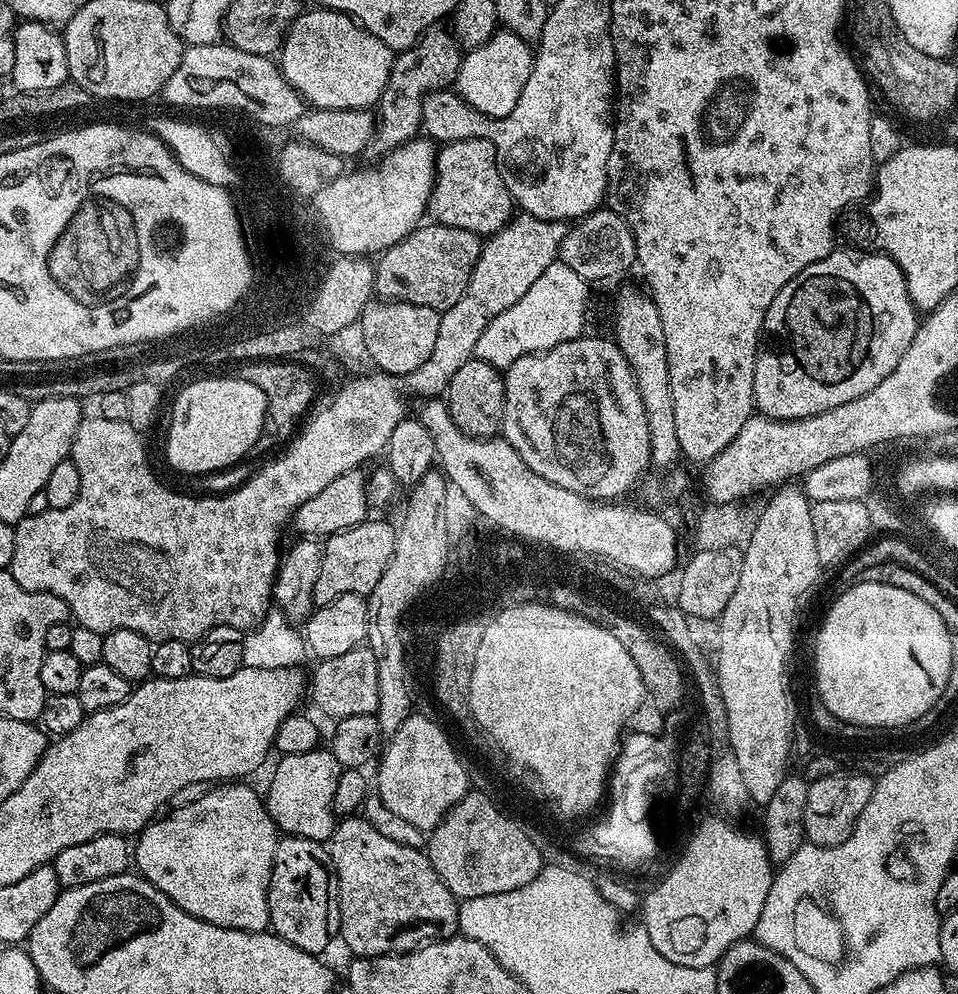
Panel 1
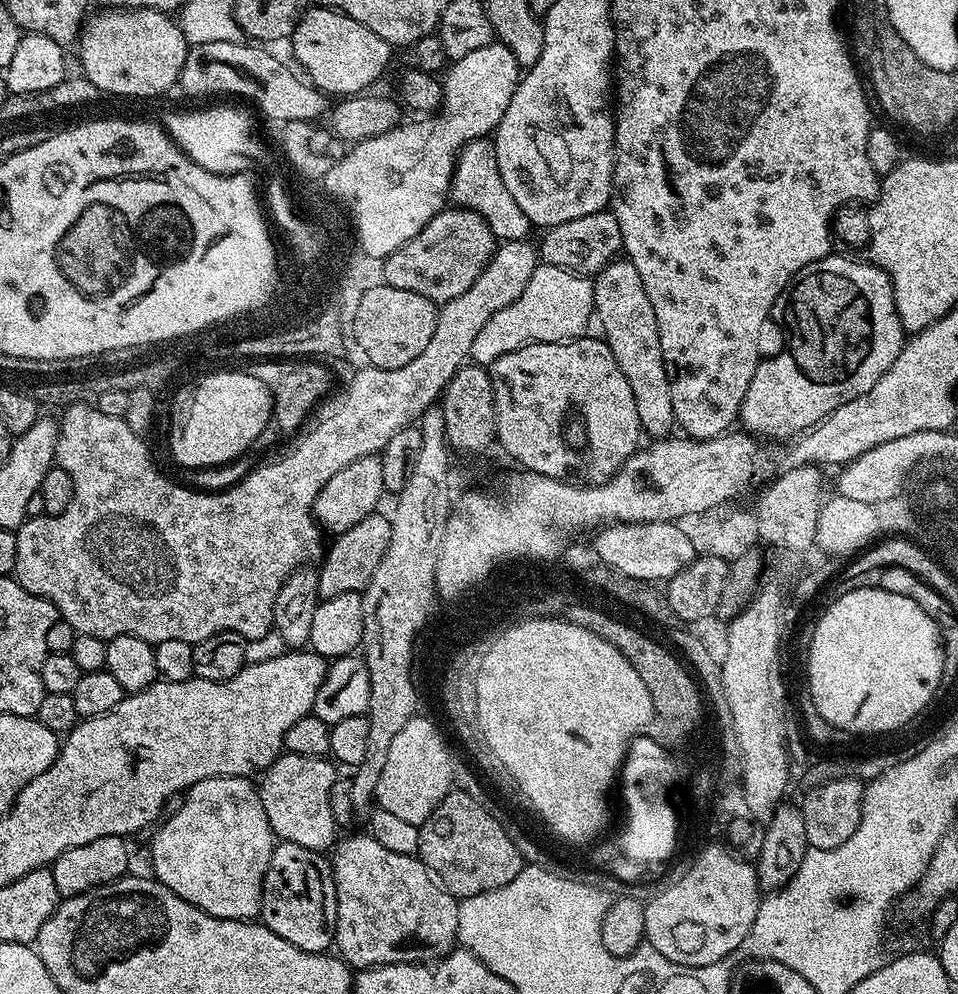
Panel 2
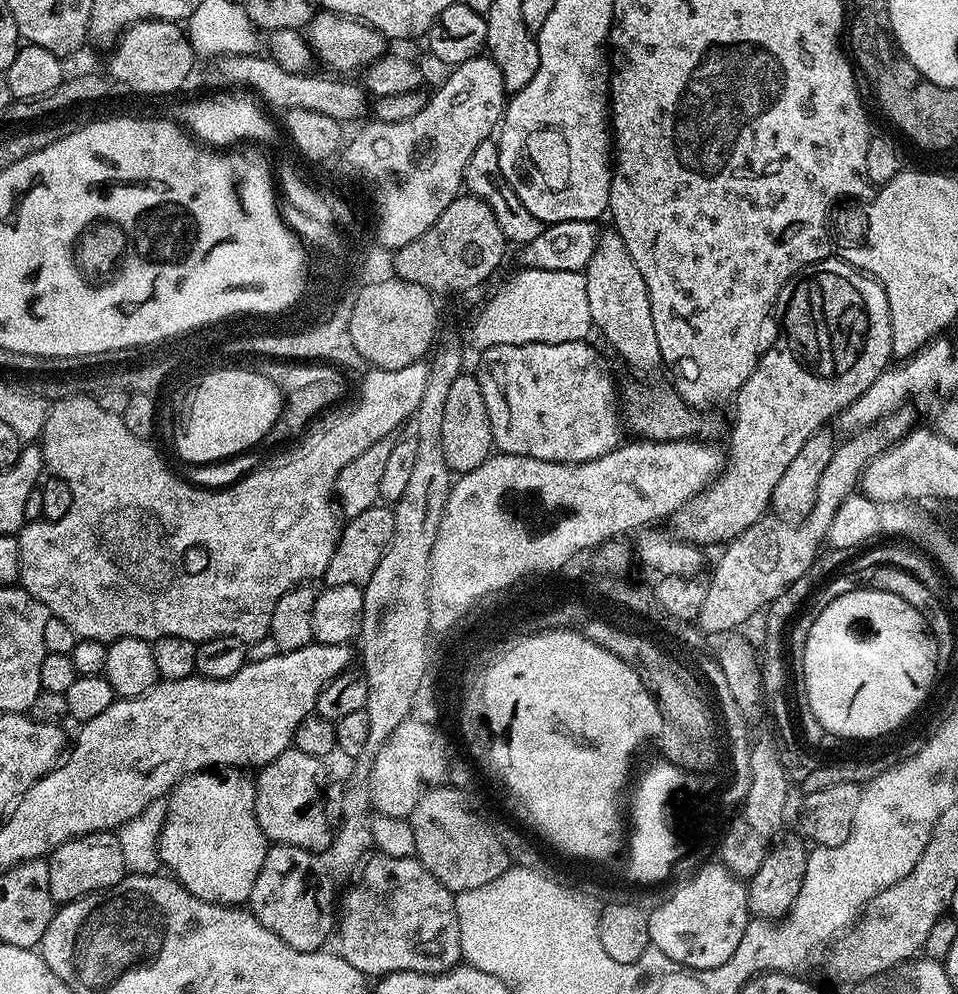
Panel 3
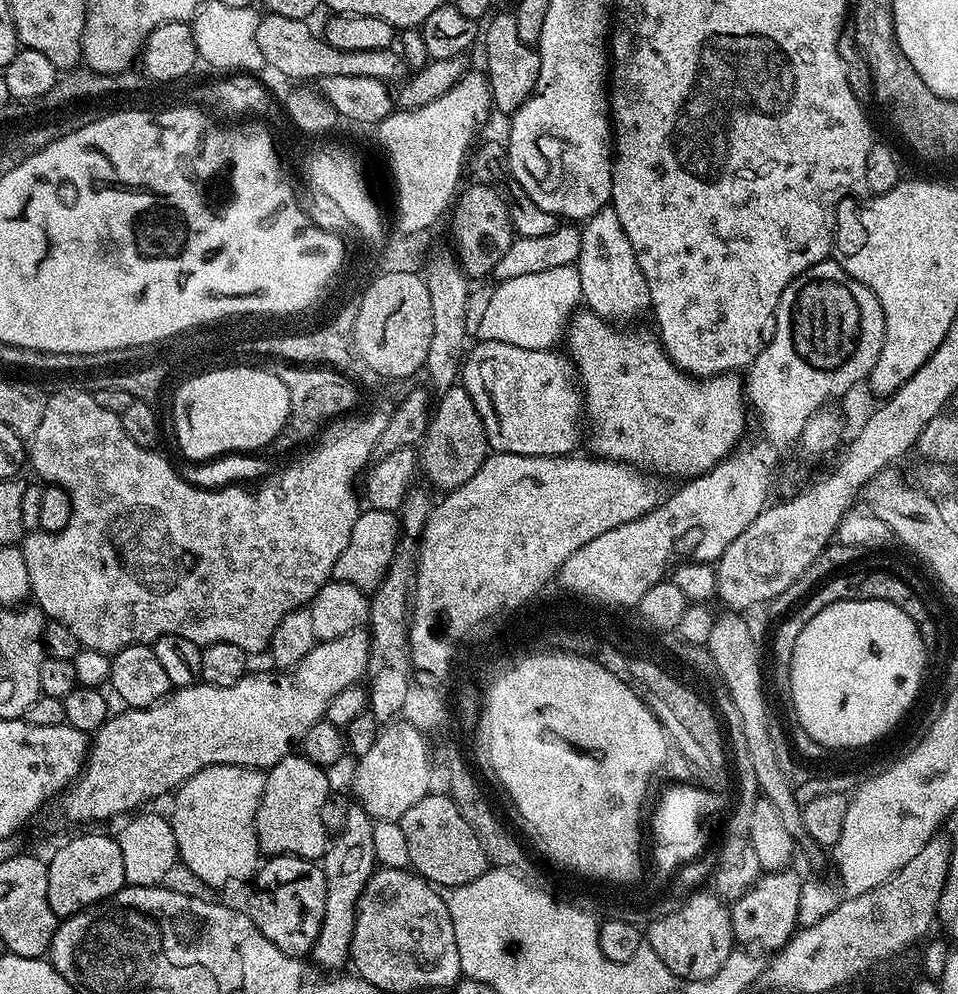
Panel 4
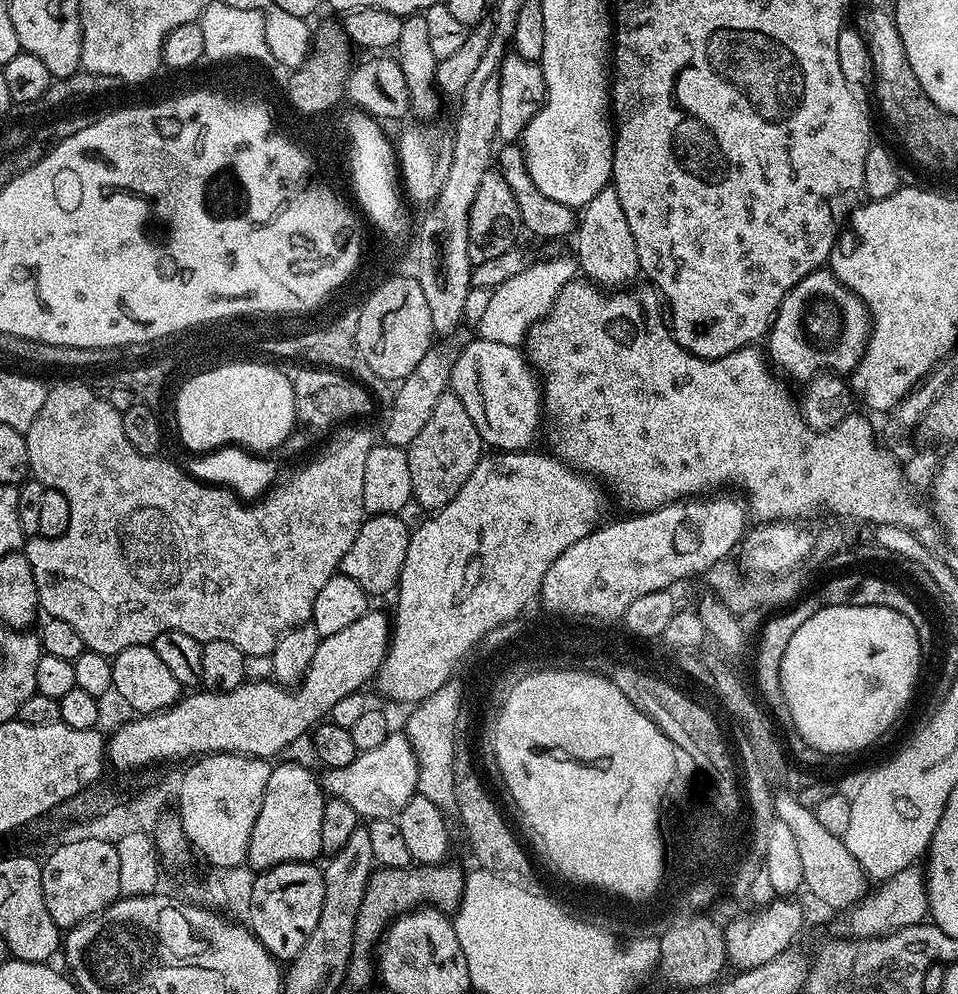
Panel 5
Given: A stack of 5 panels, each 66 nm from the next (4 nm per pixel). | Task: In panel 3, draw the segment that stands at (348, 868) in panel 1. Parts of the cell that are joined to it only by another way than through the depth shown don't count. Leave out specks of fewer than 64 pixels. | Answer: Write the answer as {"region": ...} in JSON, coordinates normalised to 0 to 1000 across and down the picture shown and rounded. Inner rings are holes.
{"region":[[[385,860],[380,872],[366,886],[363,898],[357,901],[357,916],[353,922],[355,961],[377,980],[385,984],[406,982],[412,978],[435,978],[459,982],[481,969],[480,937],[476,919],[476,902],[453,879],[445,876],[433,863],[407,863]]]}

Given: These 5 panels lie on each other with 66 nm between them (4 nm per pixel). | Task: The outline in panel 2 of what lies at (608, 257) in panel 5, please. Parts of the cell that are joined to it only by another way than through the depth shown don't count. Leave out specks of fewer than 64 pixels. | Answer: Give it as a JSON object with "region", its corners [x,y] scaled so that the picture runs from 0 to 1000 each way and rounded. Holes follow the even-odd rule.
{"region":[[[644,260],[621,277],[618,295],[621,321],[626,321],[628,340],[641,356],[641,364],[653,376],[653,384],[658,384],[671,438],[681,439],[676,441],[682,444],[692,443],[704,431],[706,418],[699,404],[699,384],[691,360],[687,324],[683,320],[683,308],[674,300],[674,288],[670,288],[670,280],[666,280],[666,272],[662,272],[660,265]]]}

